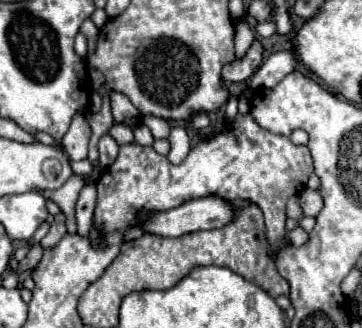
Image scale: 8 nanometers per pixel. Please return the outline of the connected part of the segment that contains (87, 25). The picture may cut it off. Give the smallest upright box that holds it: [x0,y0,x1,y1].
[80,18,98,56]

